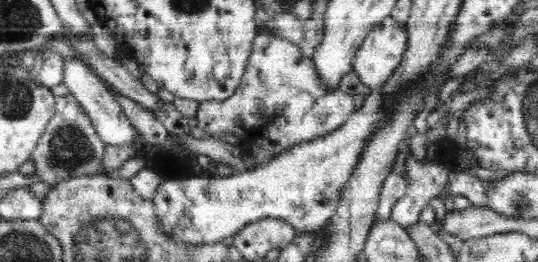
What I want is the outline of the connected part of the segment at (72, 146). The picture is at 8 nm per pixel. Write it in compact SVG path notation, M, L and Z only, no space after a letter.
M71 92L57 96L55 115L49 121L46 130L39 138L37 147L31 154L31 160L36 167L35 174L39 176L39 181L49 183L51 187L57 182L64 182L82 175L108 175L104 173L100 163L106 145L107 143L98 136L91 118L81 108L75 96Z

